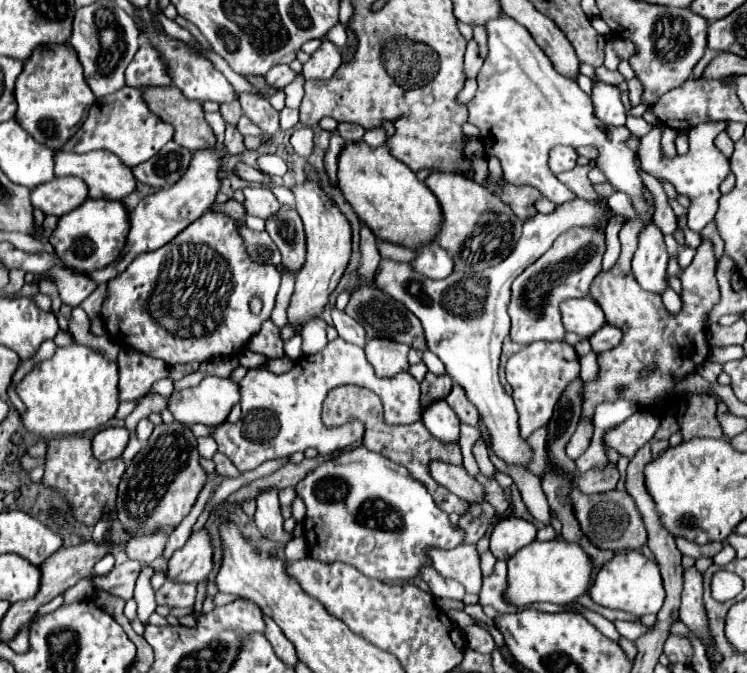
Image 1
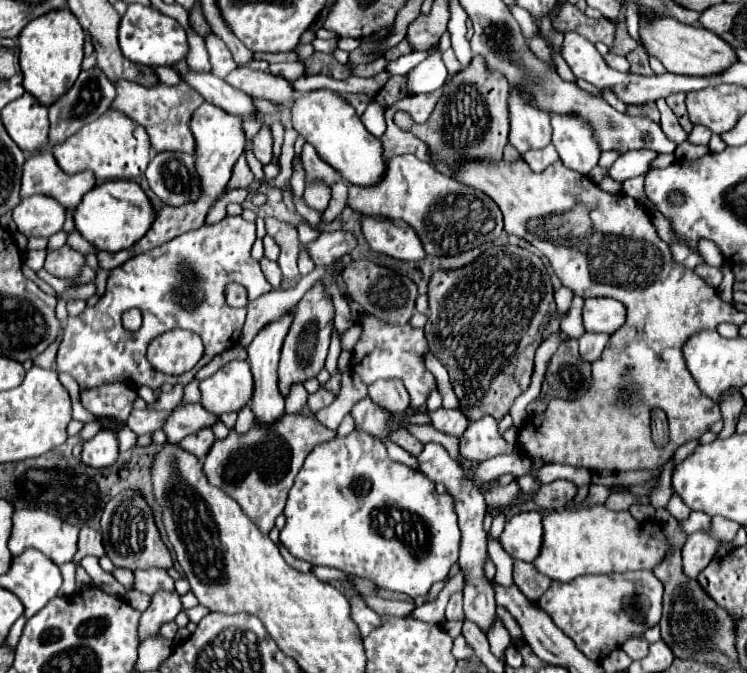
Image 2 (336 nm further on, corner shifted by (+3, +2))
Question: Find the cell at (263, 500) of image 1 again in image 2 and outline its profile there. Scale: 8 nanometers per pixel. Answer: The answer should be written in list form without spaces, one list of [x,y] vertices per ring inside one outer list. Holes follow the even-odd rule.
[[[293,312],[283,314],[279,320],[269,322],[247,346],[247,362],[251,364],[251,372],[255,378],[255,394],[251,400],[251,408],[257,414],[259,424],[271,424],[285,412],[285,398],[279,394],[279,388],[277,388],[277,362],[279,362],[281,346],[289,332],[291,322],[293,322]]]

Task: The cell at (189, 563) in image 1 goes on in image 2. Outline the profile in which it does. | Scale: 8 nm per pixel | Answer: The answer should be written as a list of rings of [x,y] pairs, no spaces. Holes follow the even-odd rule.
[[[157,592],[151,598],[151,606],[143,612],[139,620],[139,630],[137,630],[139,642],[151,636],[159,636],[159,628],[165,622],[171,622],[179,612],[181,612],[181,602],[177,592]]]

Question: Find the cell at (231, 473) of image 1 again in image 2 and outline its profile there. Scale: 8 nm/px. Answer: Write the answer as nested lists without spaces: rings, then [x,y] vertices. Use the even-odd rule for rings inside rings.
[[[203,428],[201,432],[195,432],[193,436],[185,436],[179,444],[181,444],[185,450],[189,450],[191,454],[195,454],[197,458],[203,458],[203,456],[207,456],[213,440],[215,440],[213,430],[211,430],[211,428]]]

